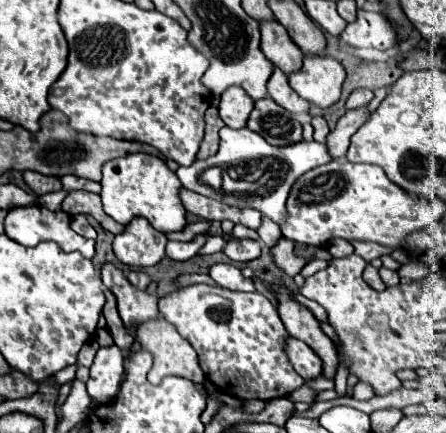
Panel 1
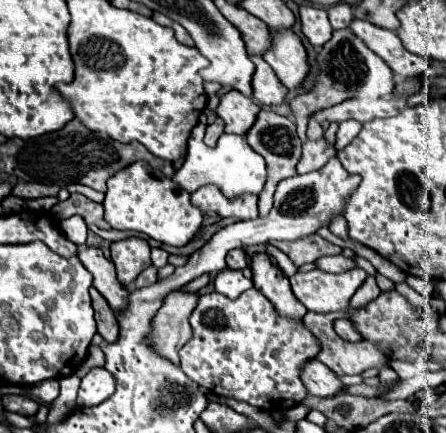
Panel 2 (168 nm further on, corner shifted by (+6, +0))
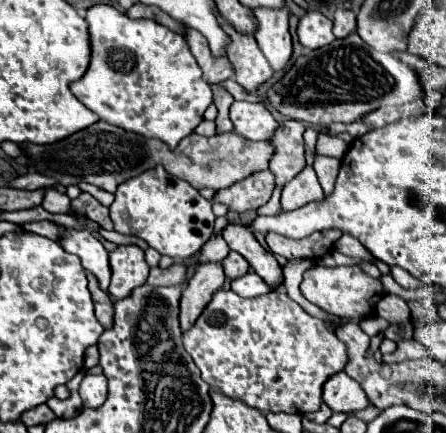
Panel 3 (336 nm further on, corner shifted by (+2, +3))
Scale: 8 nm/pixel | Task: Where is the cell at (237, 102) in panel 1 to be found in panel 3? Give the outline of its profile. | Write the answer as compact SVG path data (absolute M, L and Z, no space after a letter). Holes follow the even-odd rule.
M233 102L229 114L235 126L235 134L247 140L269 140L269 136L273 136L273 130L277 128L277 120L263 104Z

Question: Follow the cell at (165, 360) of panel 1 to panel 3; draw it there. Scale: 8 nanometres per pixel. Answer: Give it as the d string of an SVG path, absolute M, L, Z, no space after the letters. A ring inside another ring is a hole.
M205 262L197 268L195 276L189 280L187 288L181 294L179 302L181 332L187 332L195 324L211 296L223 286L223 280L225 274L219 262Z

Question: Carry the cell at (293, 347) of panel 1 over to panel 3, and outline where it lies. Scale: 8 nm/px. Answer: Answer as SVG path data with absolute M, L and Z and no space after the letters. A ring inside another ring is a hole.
M337 372L323 384L323 402L333 412L347 414L365 408L369 404L369 398L353 378L349 378L345 372Z

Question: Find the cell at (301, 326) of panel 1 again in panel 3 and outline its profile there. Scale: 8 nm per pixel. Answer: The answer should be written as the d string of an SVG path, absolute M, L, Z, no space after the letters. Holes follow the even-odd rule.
M227 224L223 230L223 238L231 250L239 252L249 266L273 288L279 288L283 282L283 268L275 260L275 256L265 250L255 236L243 224Z

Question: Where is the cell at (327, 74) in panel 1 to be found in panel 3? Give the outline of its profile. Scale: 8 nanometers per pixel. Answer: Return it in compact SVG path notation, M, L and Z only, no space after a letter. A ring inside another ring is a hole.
M259 8L253 10L257 18L257 30L255 40L269 60L271 68L275 72L283 70L293 54L293 42L289 34L289 12L287 10L271 10L271 8Z

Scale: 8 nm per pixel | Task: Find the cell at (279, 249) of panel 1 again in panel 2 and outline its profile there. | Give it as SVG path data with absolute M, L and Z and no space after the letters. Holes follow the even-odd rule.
M317 233L307 235L305 239L297 239L297 241L273 241L271 245L275 245L277 249L281 249L295 265L303 265L303 263L313 263L319 257L325 255L339 255L341 247L329 243L327 239L319 237Z

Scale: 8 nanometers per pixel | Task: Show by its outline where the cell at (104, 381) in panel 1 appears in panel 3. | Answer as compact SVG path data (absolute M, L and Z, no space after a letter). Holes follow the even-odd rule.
M85 374L85 378L81 380L81 386L79 386L79 394L83 398L85 408L101 406L103 400L107 398L107 378L103 374L99 374L99 376Z

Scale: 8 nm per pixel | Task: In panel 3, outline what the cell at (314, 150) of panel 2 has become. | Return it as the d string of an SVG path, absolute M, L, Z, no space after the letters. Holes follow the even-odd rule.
M307 166L289 184L285 184L283 196L281 196L281 206L285 212L285 210L301 208L303 204L313 202L313 200L321 200L321 198L325 198L325 194L319 186L317 174L315 174L313 166Z

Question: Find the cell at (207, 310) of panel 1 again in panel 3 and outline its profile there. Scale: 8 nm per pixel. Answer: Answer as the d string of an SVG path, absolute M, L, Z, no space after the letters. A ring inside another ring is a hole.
M281 288L281 290L275 290L275 292L269 292L269 294L261 294L257 298L241 298L239 294L235 294L233 290L217 290L211 298L211 302L205 306L205 310L201 312L201 316L197 318L197 322L193 324L193 328L189 332L183 334L183 346L187 350L187 354L193 358L193 362L197 364L197 368L201 370L201 378L217 392L229 396L229 398L235 398L235 400L241 400L245 402L247 406L253 406L257 410L263 410L263 412L289 412L289 414L305 414L305 412L313 412L317 410L317 406L323 402L321 400L321 386L323 382L335 374L335 372L341 372L347 364L347 352L345 352L345 346L341 344L341 340L337 340L335 332L327 330L325 322L319 320L319 318L313 318L309 316L297 302L293 302L287 292Z

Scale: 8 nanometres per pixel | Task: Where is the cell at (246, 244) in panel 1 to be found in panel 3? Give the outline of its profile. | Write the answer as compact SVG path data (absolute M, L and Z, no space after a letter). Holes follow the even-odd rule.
M233 250L227 254L227 258L221 264L223 264L225 276L231 278L231 280L235 280L235 278L239 278L239 276L243 276L243 274L249 272L247 260L239 252L233 252Z

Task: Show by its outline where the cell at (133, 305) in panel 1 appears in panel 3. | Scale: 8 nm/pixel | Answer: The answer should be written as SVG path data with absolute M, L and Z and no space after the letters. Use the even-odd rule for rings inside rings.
M69 230L61 238L61 246L67 252L77 254L83 262L83 268L89 270L99 280L99 286L107 292L111 280L111 266L109 254L101 242L89 230Z

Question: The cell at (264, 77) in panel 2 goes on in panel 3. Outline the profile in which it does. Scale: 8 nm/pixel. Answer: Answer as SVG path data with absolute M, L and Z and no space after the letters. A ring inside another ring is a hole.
M221 16L219 20L233 40L229 46L229 58L235 70L235 78L247 92L255 94L257 88L273 76L273 70L253 36L241 36Z

